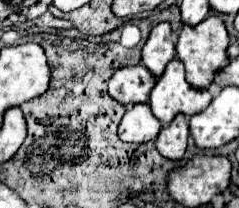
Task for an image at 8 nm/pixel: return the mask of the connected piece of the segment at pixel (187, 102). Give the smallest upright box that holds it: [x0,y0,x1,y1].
[149,57,211,123]

